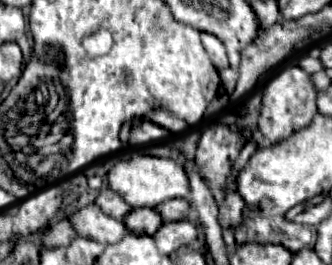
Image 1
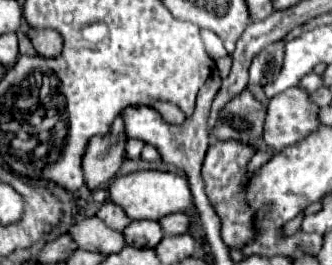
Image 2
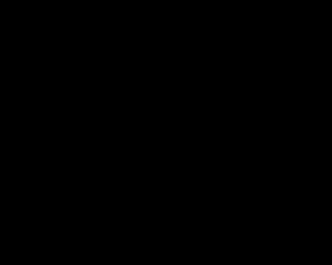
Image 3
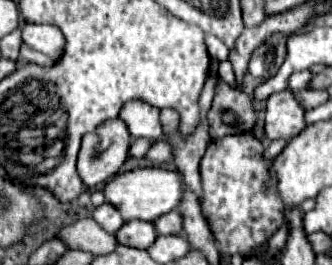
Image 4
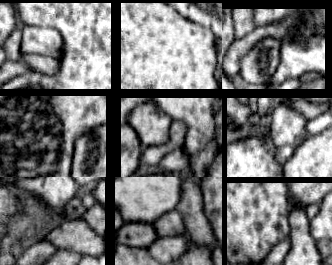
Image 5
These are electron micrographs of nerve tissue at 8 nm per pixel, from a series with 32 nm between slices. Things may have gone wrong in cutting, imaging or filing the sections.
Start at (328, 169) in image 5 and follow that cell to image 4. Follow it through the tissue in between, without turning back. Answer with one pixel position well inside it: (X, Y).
(326, 154)

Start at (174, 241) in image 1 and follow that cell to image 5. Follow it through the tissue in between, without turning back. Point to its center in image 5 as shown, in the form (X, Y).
(166, 250)

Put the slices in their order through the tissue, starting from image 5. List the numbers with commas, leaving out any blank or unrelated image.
5, 4, 2, 1

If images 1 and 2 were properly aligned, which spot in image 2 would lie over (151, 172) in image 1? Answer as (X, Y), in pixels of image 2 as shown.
(157, 187)

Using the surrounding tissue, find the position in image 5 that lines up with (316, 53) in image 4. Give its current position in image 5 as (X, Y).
(309, 61)

